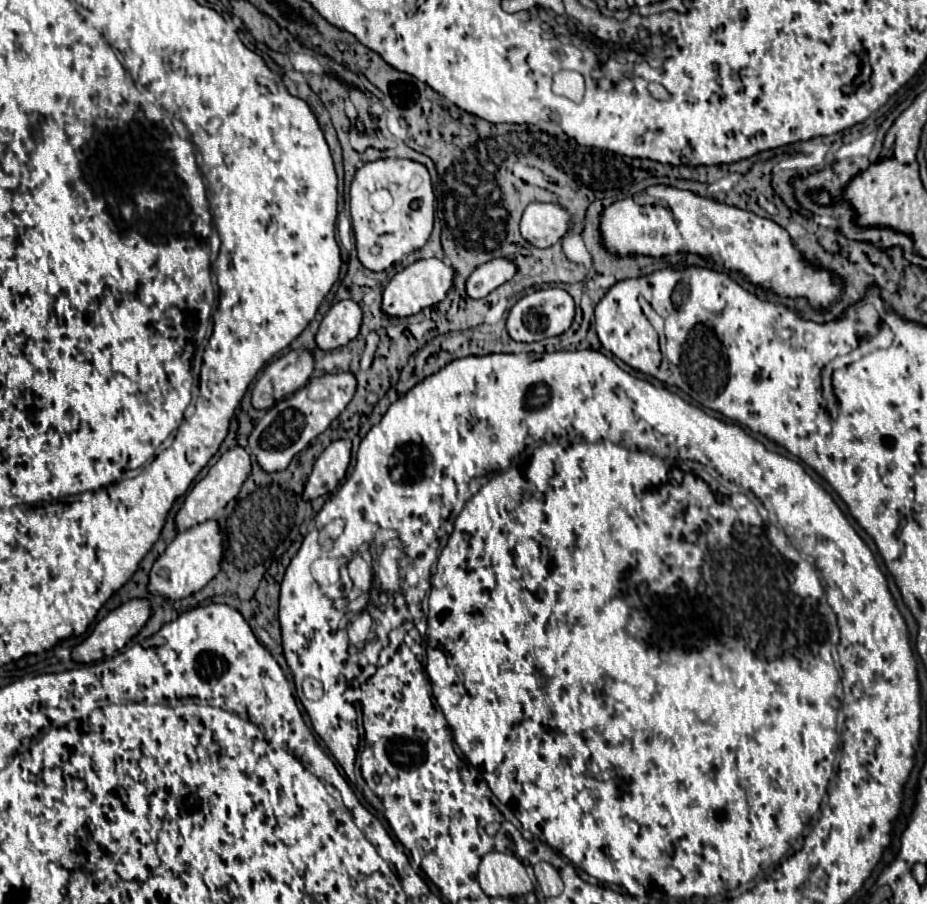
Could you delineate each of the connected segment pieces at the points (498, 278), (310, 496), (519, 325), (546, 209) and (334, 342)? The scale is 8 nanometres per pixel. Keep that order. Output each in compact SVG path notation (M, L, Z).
M508 258L490 260L470 274L466 280L466 294L474 300L488 296L492 290L508 282L516 274L516 266Z
M350 440L332 442L316 460L304 488L304 500L316 500L330 494L346 476L350 464Z
M546 288L546 290L536 290L520 298L508 314L506 328L508 328L510 338L516 342L538 342L544 338L564 334L570 328L572 320L574 320L572 296L562 288Z
M534 202L520 220L520 234L536 248L548 248L556 244L570 228L570 214L558 204Z
M342 300L330 308L320 322L316 334L316 346L320 350L334 350L358 336L362 322L362 310L354 300Z

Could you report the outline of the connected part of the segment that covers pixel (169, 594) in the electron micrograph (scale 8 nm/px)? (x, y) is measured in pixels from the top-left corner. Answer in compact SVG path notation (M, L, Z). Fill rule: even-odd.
M208 520L204 524L194 526L192 530L180 532L166 548L164 556L160 556L154 562L148 580L148 592L152 596L166 598L166 600L188 598L194 592L202 590L218 574L220 558L222 558L222 538L216 520Z

